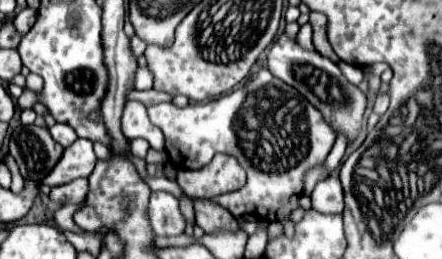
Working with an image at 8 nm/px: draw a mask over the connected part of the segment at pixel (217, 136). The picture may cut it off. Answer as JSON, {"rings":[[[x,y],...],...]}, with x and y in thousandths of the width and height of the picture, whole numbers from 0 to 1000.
{"rings":[[[602,259],[588,266],[575,297],[566,297],[548,336],[507,375],[493,375],[471,398],[434,398],[416,421],[398,413],[394,398],[362,398],[335,413],[335,452],[371,514],[380,606],[403,653],[457,653],[489,591],[529,598],[538,629],[557,653],[561,699],[548,730],[529,745],[480,761],[480,784],[502,792],[529,838],[566,822],[602,853],[633,853],[647,884],[647,915],[665,915],[665,853],[656,846],[656,830],[665,807],[679,799],[674,768],[683,753],[688,676],[733,629],[760,537],[747,483],[729,467],[729,436],[706,413],[665,336],[624,305]]]}

